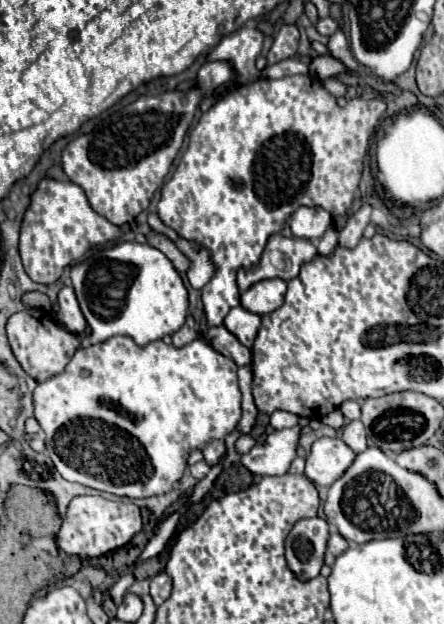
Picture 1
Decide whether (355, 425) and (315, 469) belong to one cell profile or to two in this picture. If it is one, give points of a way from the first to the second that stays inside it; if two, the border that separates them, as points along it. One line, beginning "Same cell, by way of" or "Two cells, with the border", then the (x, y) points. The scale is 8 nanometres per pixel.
Two cells, with the border (339, 435), (341, 439), (344, 440), (344, 442), (346, 442), (348, 446), (350, 446), (350, 448), (354, 449), (354, 452), (357, 452), (357, 454)

